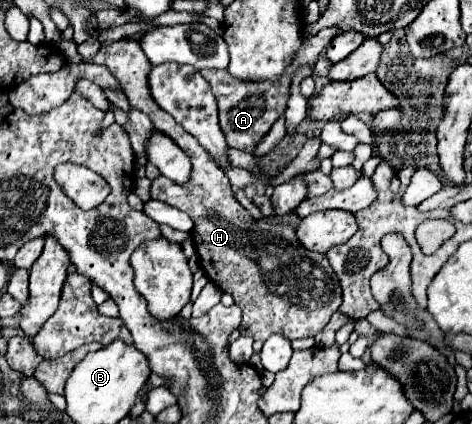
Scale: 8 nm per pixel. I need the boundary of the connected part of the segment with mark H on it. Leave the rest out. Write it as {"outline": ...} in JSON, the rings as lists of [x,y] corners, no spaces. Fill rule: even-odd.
{"outline":[[[121,39],[103,45],[95,57],[83,59],[83,63],[97,63],[107,67],[119,81],[129,103],[145,111],[155,129],[169,135],[189,155],[193,165],[191,179],[181,185],[159,175],[151,181],[151,199],[161,199],[185,211],[193,219],[191,235],[195,237],[199,267],[211,283],[215,283],[223,293],[229,293],[235,299],[235,305],[241,307],[241,335],[263,341],[269,339],[271,333],[283,335],[287,339],[315,337],[341,305],[341,285],[329,267],[327,257],[307,251],[299,243],[295,227],[287,223],[275,223],[267,217],[253,219],[251,213],[237,203],[229,179],[221,167],[209,157],[199,141],[193,139],[193,135],[189,135],[171,115],[153,103],[147,85],[151,63],[145,59],[145,55],[141,55],[137,41]]]}

